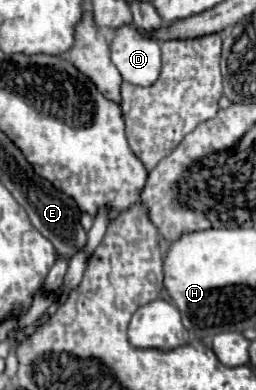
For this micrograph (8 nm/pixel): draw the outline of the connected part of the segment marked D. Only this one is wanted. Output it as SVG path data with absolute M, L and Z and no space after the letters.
M120 25L114 31L110 43L112 63L120 71L122 79L148 87L158 79L160 71L160 47L158 41L140 31L136 25Z

